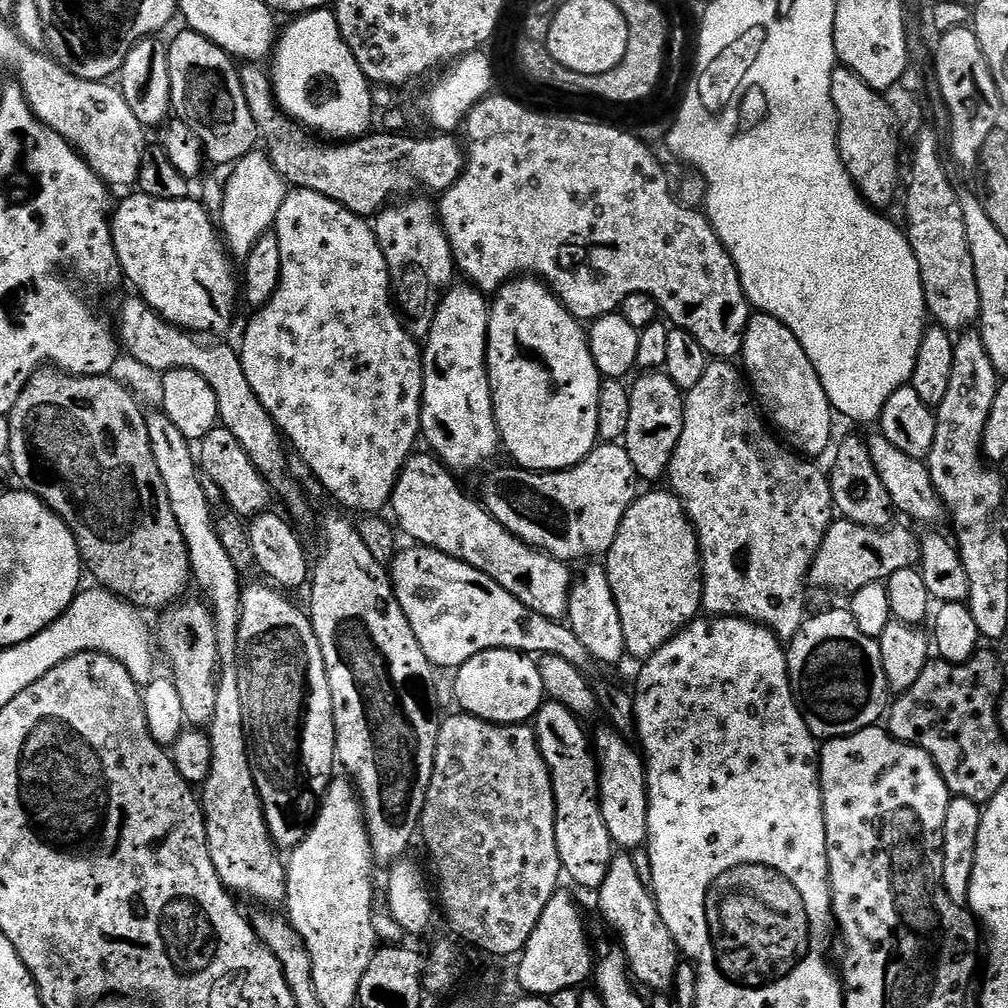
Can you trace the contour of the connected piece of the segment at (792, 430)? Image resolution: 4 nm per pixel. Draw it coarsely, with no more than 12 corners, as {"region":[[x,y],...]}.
{"region":[[749,315],[742,368],[775,431],[805,458],[834,444],[806,350]]}

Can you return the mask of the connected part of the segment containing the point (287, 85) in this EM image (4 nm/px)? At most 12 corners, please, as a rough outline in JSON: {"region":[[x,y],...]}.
{"region":[[335,11],[295,17],[270,57],[280,109],[332,142],[372,124],[373,85]]}

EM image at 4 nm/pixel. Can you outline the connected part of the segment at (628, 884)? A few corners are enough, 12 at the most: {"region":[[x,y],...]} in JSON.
{"region":[[627,851],[595,896],[629,973],[653,993],[682,953]]}

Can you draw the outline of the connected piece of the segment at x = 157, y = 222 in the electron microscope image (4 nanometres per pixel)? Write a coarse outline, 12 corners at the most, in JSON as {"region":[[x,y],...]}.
{"region":[[196,198],[110,216],[129,280],[163,320],[226,331],[238,276]]}

